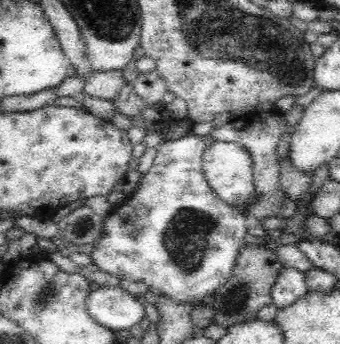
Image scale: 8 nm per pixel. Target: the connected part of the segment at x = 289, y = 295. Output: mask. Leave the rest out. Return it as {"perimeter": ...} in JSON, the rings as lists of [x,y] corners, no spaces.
{"perimeter":[[[285,268],[271,286],[271,298],[273,304],[282,309],[291,306],[297,298],[305,298],[305,294],[310,291],[305,283],[305,272],[295,268]]]}

